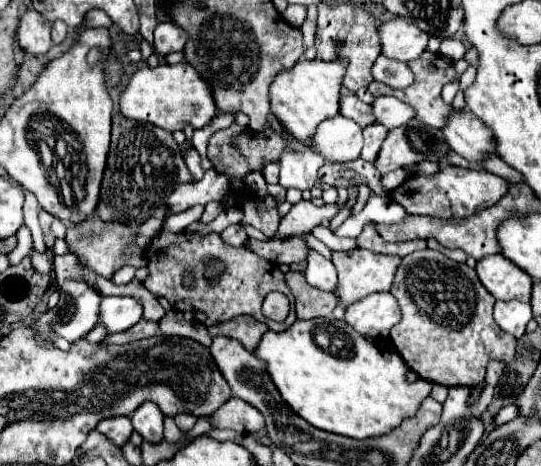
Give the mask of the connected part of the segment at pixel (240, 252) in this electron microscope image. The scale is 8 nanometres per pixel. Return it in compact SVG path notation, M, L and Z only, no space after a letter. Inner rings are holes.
M161 231L153 237L153 241L147 249L147 259L149 259L147 267L149 267L151 275L147 277L145 287L153 295L165 297L173 305L173 309L191 311L195 315L195 319L207 327L229 321L239 315L251 315L257 321L265 323L271 331L285 331L283 327L291 325L291 321L295 321L293 307L291 307L291 313L285 323L273 323L267 317L263 317L263 313L261 313L261 303L263 303L265 295L271 291L285 293L291 299L291 305L295 305L291 291L285 283L285 275L279 271L279 267L271 261L257 257L253 251L249 251L245 247L225 245L219 235L215 235L215 241L205 241L203 235L191 233L191 231L181 231L181 233ZM205 257L215 257L225 263L225 273L215 281L215 285L209 285L207 279L203 279L203 263L201 261ZM185 273L191 273L195 277L193 287L183 285Z

